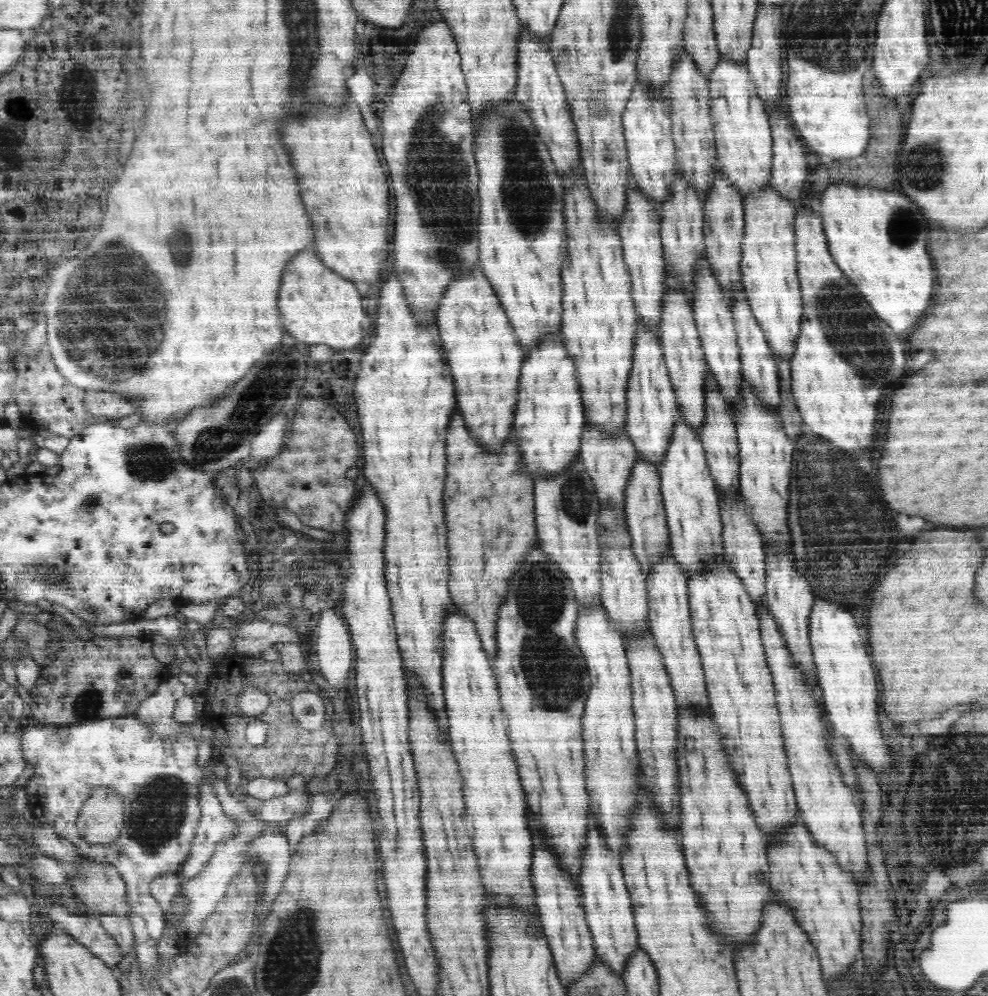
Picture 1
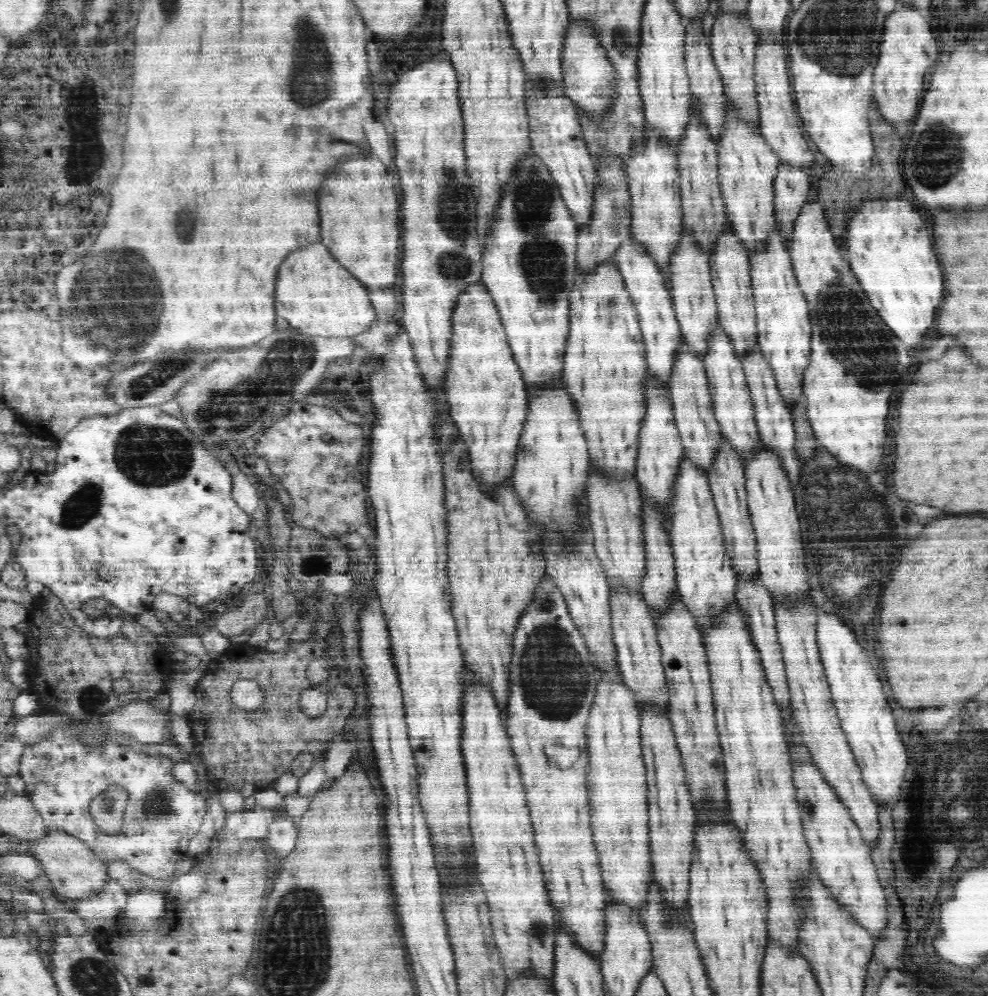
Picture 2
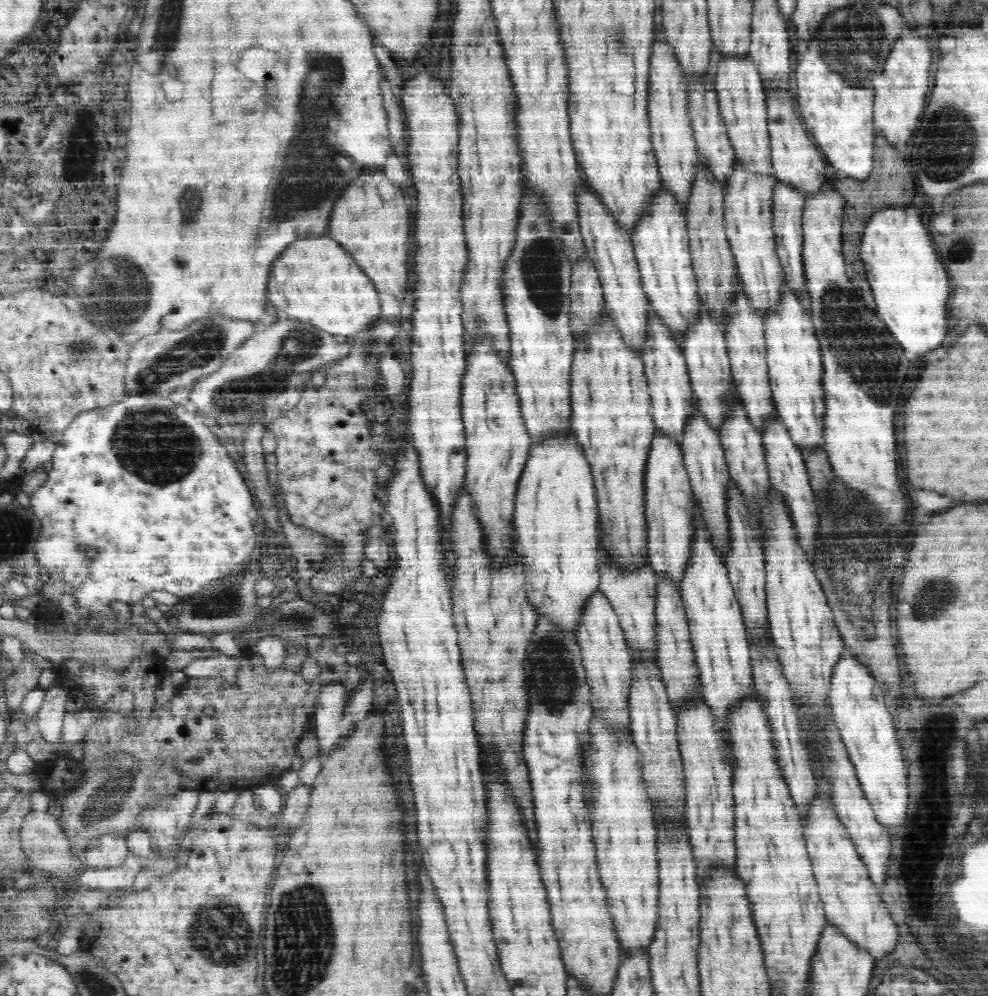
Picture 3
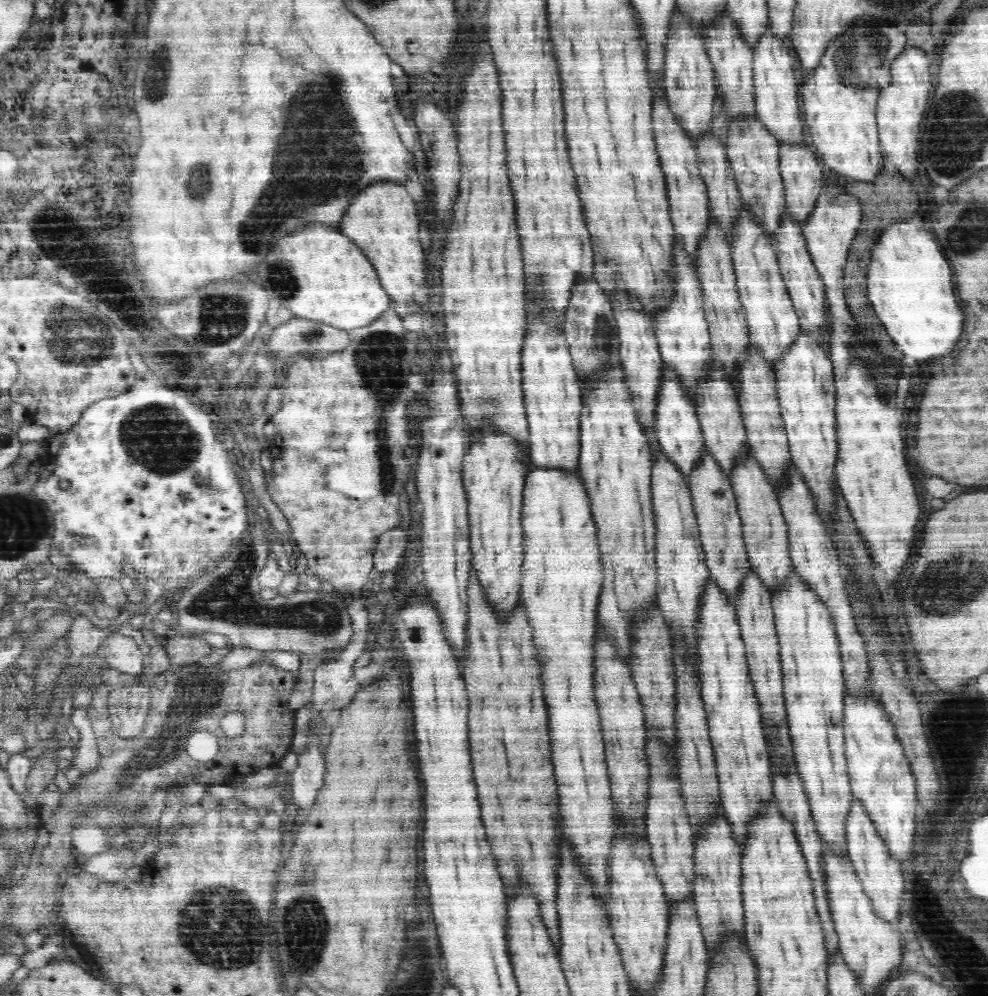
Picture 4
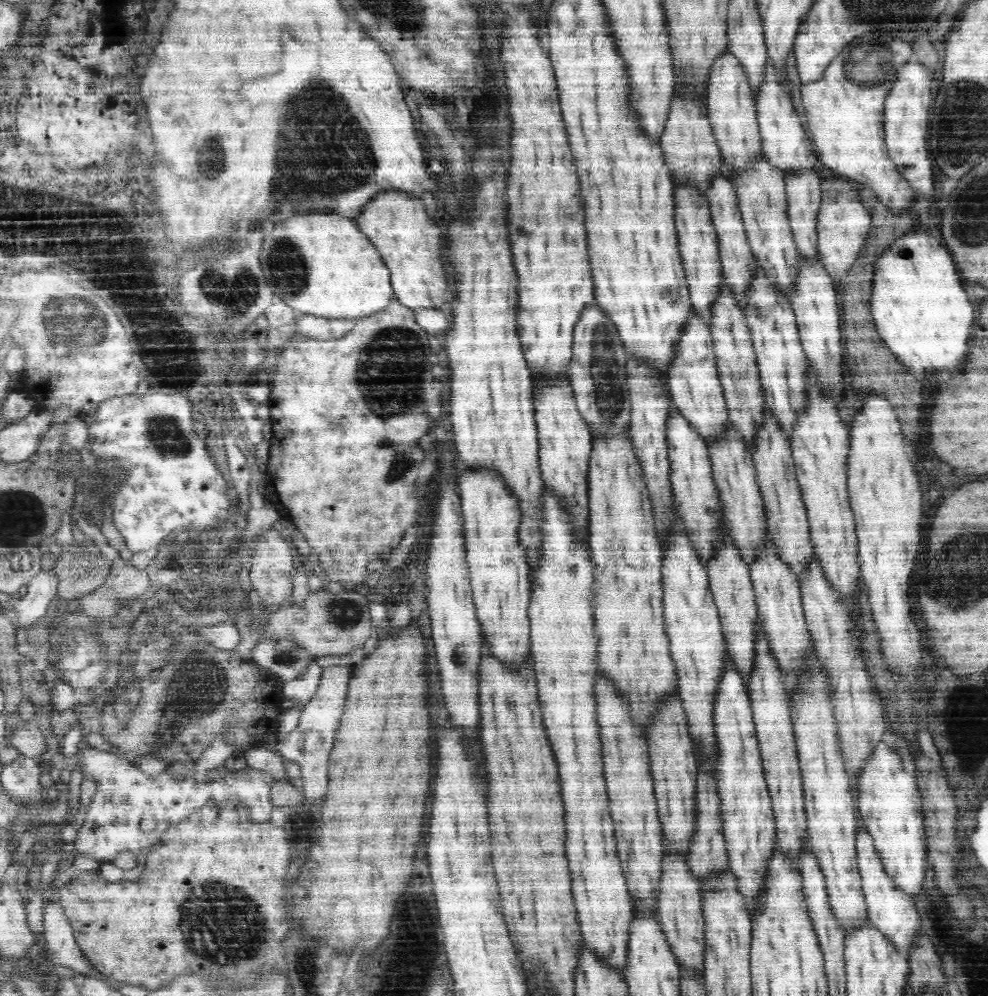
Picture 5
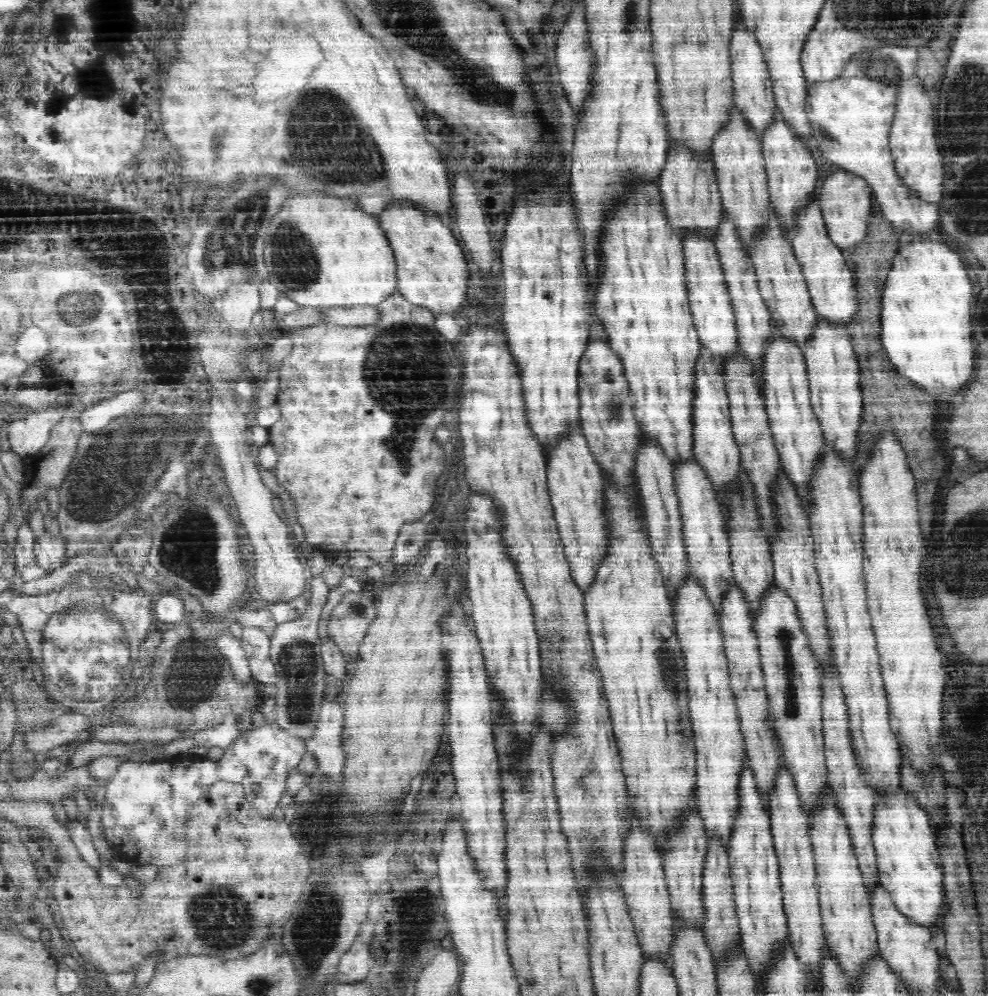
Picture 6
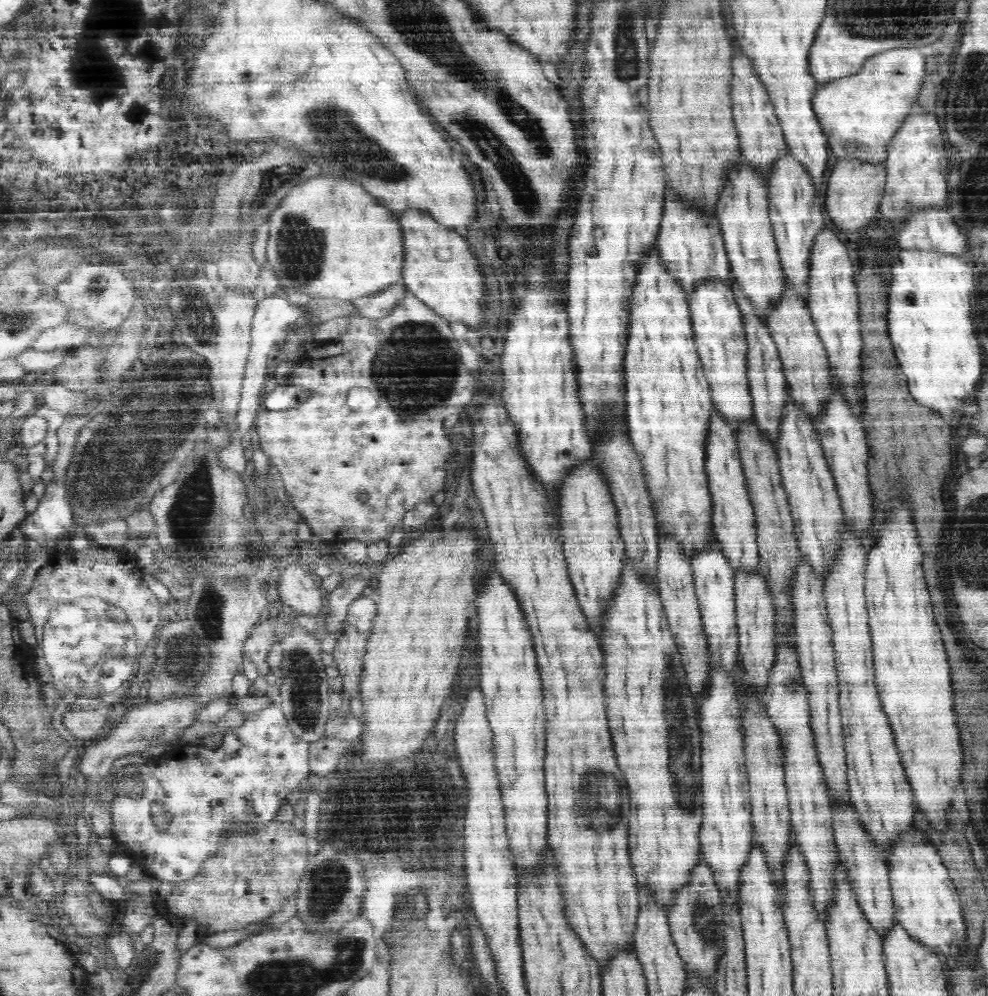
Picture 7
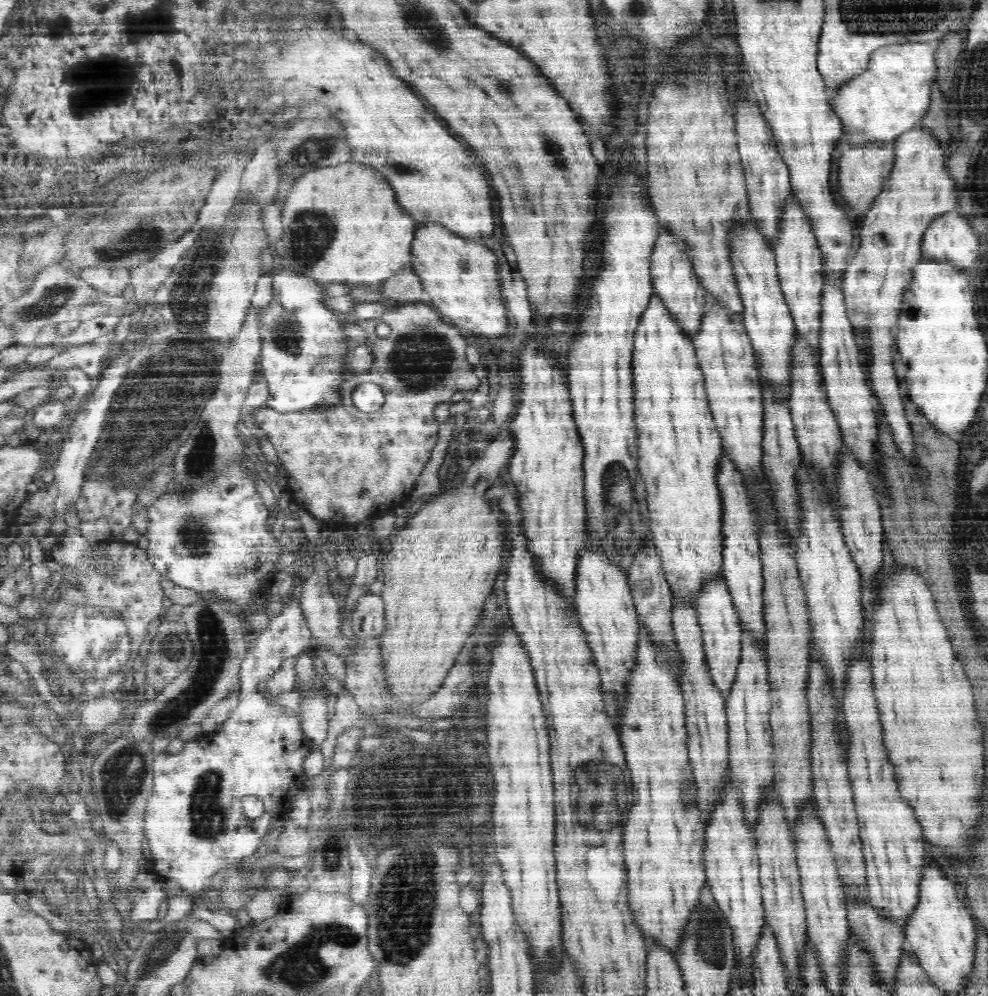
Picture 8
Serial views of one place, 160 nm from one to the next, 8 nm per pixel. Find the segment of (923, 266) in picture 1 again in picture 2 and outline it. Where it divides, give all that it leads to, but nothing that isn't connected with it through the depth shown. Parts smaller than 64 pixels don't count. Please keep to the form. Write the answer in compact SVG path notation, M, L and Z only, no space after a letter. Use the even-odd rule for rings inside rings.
M878 198L864 202L847 226L842 254L864 288L870 304L904 342L916 344L936 316L944 298L942 276L932 252L932 238L926 222L900 198Z

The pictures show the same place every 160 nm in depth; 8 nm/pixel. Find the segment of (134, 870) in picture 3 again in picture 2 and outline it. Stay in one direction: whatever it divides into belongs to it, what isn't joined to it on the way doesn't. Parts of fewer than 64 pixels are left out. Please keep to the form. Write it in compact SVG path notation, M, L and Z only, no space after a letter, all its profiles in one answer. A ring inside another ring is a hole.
M109 877L107 886L96 895L78 901L70 901L71 912L80 916L89 927L89 931L106 931L113 926L116 918L126 911L128 895L120 883Z

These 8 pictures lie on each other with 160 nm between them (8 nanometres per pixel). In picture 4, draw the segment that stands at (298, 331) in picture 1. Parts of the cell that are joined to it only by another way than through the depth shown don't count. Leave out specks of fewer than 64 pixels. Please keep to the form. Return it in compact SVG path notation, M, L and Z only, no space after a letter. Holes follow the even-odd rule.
M309 223L304 230L296 230L294 234L282 238L272 254L264 258L264 262L258 268L260 284L272 298L282 300L282 304L294 314L294 317L306 318L316 322L322 322L328 326L340 330L354 330L362 326L368 326L377 317L382 316L385 310L391 308L391 298L380 284L376 269L368 262L367 255L362 254L359 246L356 246L350 238L340 234L339 227L330 228L325 224Z

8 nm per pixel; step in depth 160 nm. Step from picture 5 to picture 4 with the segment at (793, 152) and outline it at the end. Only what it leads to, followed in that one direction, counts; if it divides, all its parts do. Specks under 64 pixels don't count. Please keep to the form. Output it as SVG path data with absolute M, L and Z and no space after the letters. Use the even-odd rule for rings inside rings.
M772 31L764 33L758 45L753 49L753 79L755 88L756 116L760 124L779 145L806 145L803 141L800 124L800 106L798 106L798 82L794 77L794 66L788 49L780 39L772 37Z

